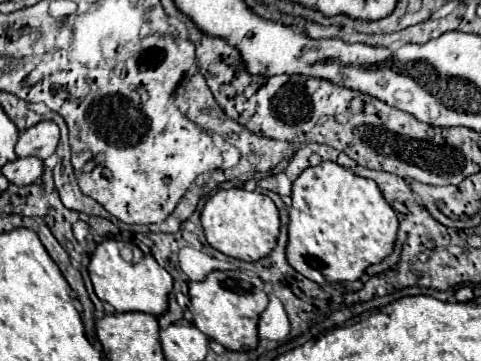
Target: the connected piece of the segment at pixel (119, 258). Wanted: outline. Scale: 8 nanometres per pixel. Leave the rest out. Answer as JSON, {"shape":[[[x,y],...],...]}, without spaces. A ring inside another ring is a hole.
{"shape":[[[104,240],[96,246],[88,264],[90,280],[96,296],[108,302],[116,312],[146,312],[160,316],[168,310],[168,296],[172,292],[172,276],[154,260],[144,254],[136,244],[122,240]]]}

